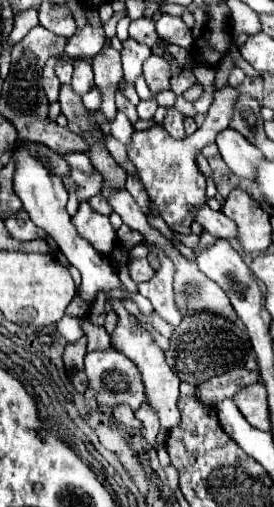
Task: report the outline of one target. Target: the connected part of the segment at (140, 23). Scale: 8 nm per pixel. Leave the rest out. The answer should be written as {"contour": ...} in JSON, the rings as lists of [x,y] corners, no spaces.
{"contour":[[[138,18],[130,22],[130,36],[146,46],[154,46],[160,40],[156,34],[156,22],[152,18]]]}

